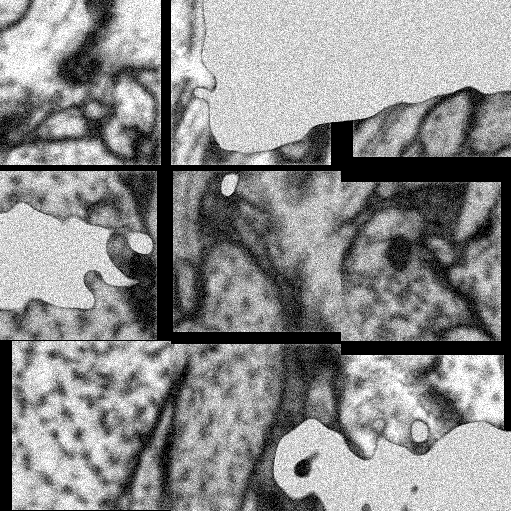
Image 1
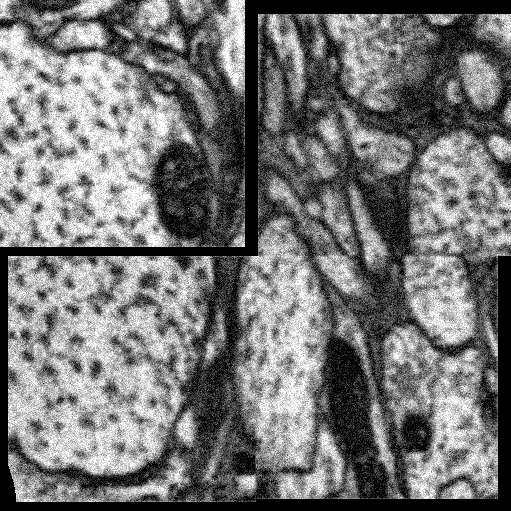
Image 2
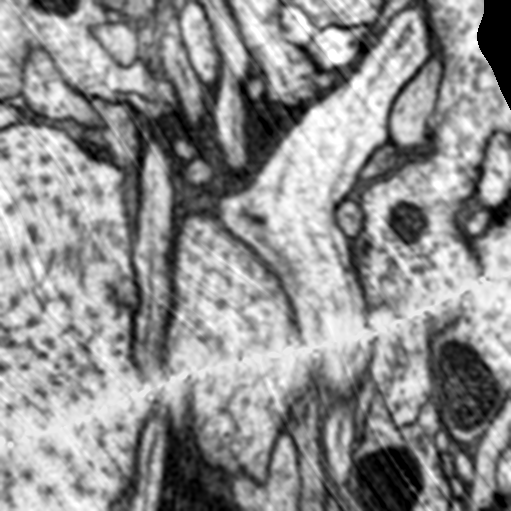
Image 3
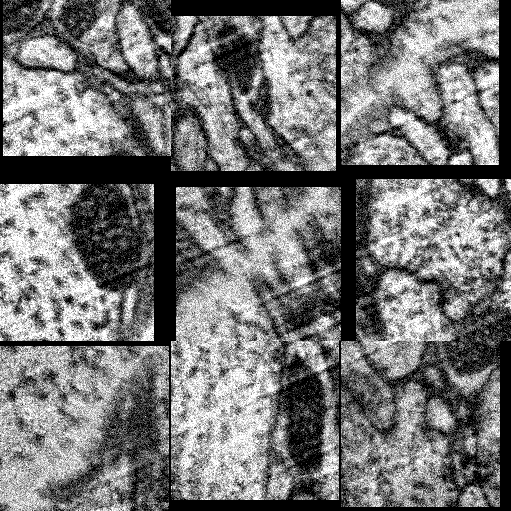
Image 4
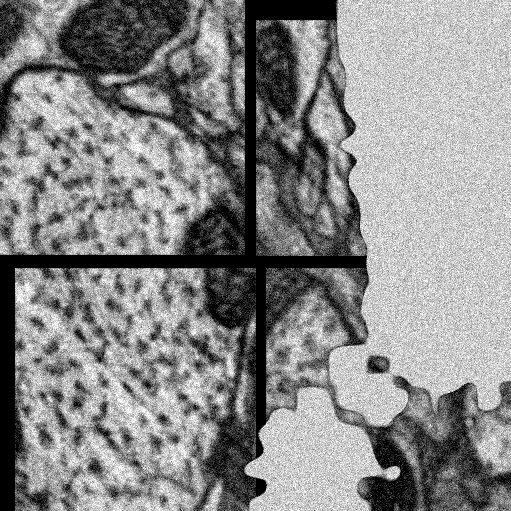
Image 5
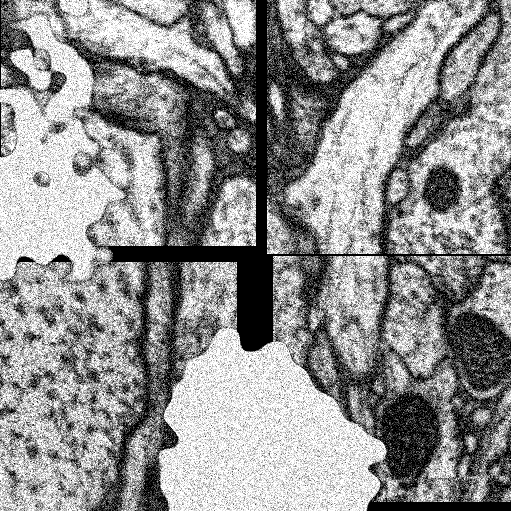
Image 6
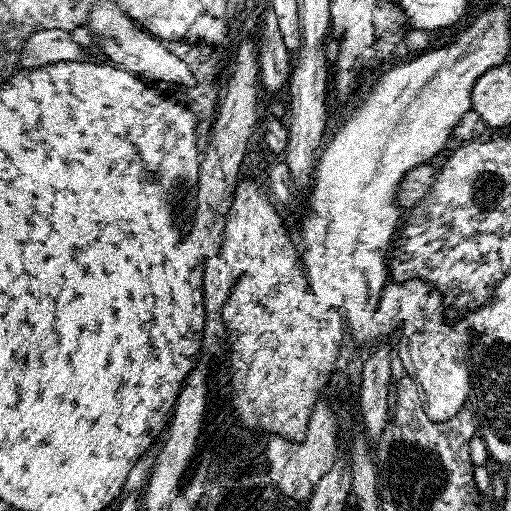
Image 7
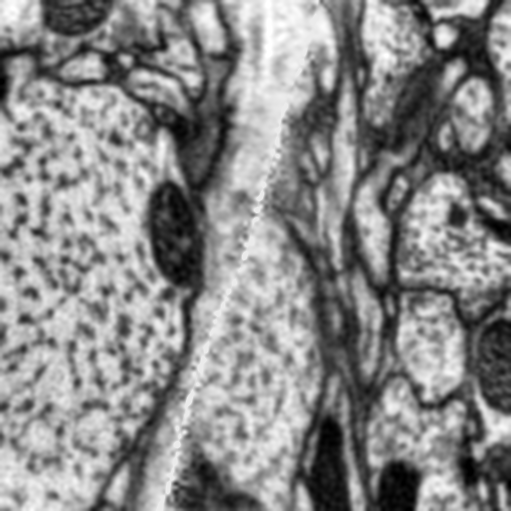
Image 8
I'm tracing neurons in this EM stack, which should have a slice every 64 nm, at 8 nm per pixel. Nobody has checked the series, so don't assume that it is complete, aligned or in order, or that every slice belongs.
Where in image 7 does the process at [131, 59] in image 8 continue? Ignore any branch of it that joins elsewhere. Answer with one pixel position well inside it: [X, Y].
[83, 36]

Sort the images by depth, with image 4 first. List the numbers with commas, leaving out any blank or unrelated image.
4, 5, 2, 8, 1, 7, 3, 6

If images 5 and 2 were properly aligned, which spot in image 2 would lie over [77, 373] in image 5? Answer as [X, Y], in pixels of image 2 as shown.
[41, 300]

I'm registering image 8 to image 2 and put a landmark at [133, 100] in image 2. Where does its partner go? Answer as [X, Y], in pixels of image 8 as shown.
[130, 131]

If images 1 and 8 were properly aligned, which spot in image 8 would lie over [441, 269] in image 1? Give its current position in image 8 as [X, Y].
[506, 230]

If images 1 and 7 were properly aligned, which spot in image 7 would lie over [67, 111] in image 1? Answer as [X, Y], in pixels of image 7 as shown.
[56, 34]

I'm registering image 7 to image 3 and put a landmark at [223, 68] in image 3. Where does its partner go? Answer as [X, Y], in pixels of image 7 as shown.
[305, 17]

